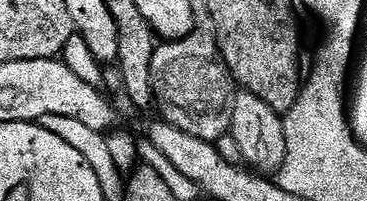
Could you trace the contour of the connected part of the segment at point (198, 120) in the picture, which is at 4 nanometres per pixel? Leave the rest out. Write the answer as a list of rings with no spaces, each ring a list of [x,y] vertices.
[[[194,32],[174,42],[158,45],[151,60],[151,88],[155,110],[158,110],[160,121],[179,128],[179,132],[187,132],[187,136],[195,136],[204,142],[220,143],[231,131],[231,112],[235,104],[238,87],[233,81],[221,53],[217,51],[217,40],[212,33]]]

